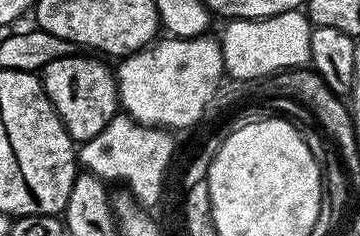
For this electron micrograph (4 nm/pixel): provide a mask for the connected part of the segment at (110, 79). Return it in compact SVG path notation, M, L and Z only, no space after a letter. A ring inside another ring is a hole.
M75 55L73 57L58 57L46 68L41 70L40 80L46 88L58 118L75 142L81 143L100 135L104 127L119 112L118 87L115 74L106 65L93 61L93 56Z

